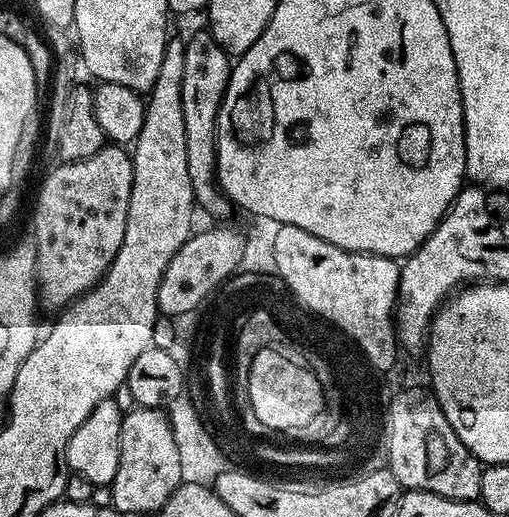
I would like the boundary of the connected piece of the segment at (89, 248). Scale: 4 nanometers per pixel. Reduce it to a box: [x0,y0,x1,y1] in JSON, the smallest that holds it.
[32,144,134,312]

